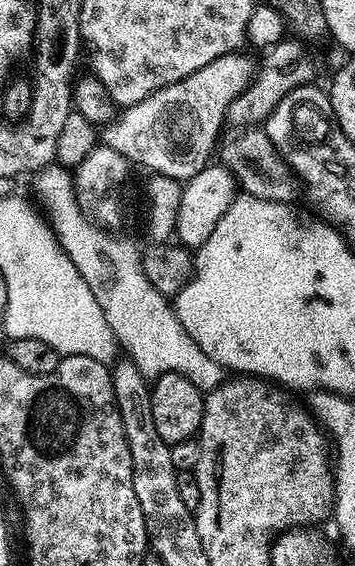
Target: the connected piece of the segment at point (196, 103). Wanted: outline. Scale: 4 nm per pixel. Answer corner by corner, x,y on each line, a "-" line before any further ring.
227,53
194,71
194,75
184,81
162,87
141,102
127,106
99,130
102,145
118,151
136,167
145,157
144,165
153,169
153,174
187,183
213,160
230,103
234,103
236,96
252,82
254,61
240,56
244,55

